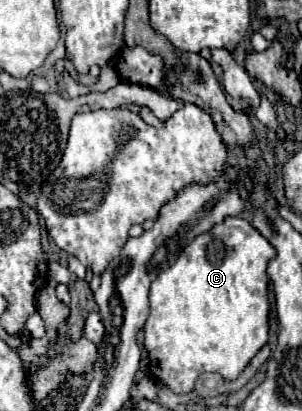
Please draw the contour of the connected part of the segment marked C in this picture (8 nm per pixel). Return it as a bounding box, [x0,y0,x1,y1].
[145,217,275,393]

